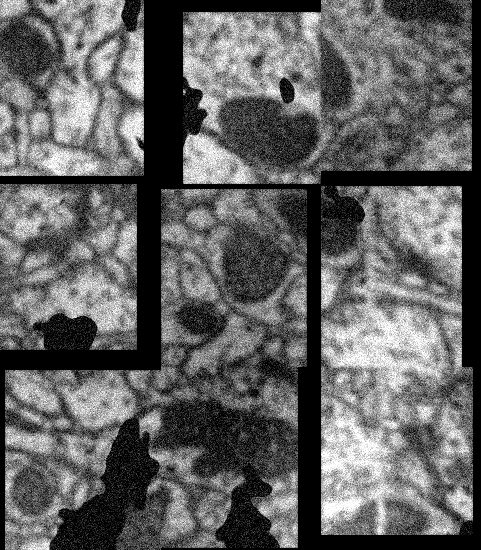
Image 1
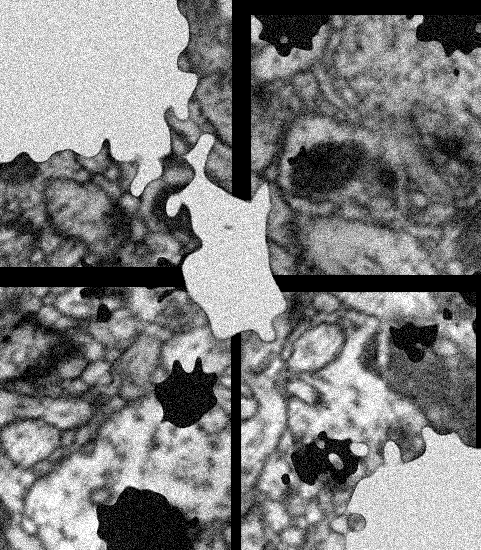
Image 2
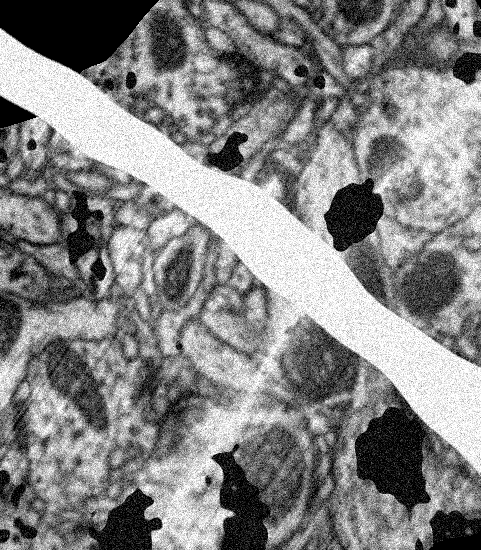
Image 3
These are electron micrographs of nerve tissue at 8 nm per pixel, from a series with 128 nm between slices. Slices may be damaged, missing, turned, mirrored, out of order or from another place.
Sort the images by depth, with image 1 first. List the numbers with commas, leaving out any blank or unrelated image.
1, 3, 2

